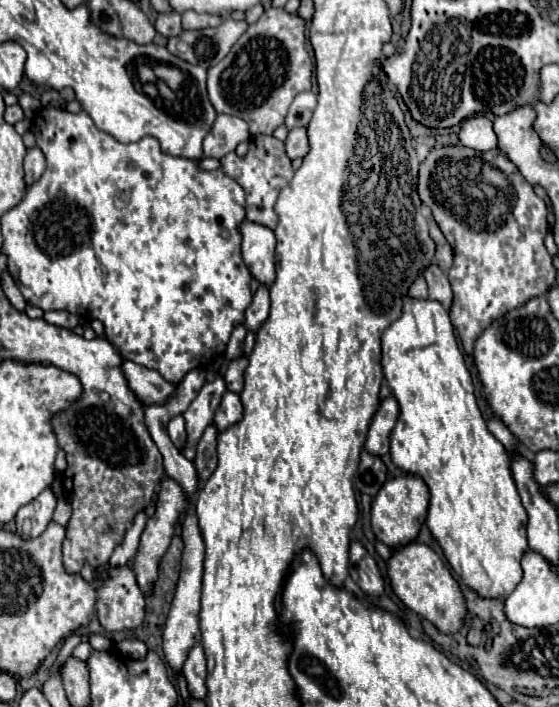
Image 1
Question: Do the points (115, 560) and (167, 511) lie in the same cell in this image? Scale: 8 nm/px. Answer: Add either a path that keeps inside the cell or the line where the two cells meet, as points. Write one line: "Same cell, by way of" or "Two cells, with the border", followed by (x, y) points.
Two cells, with the border (131, 562), (134, 559), (134, 556), (138, 553), (140, 538), (142, 537), (142, 532), (144, 532), (144, 528), (146, 527), (147, 519)

